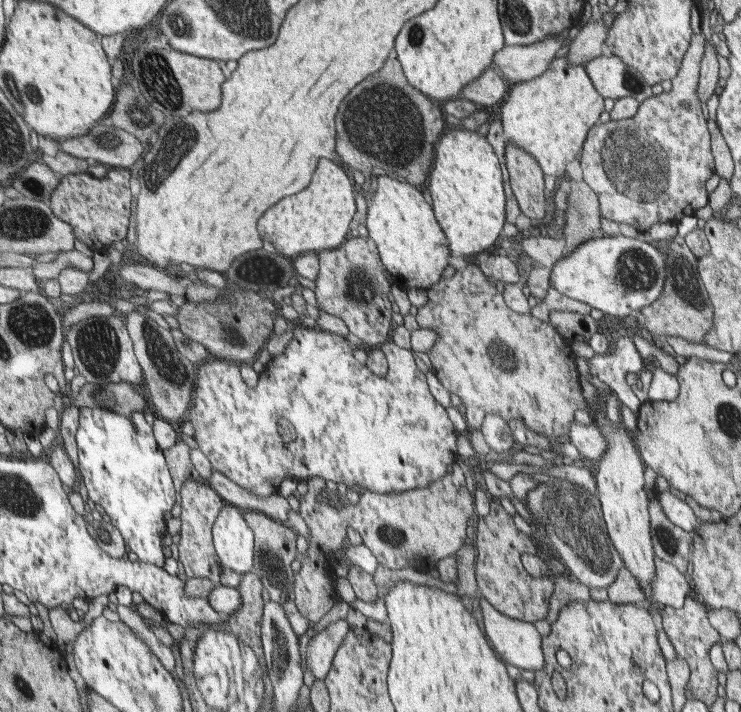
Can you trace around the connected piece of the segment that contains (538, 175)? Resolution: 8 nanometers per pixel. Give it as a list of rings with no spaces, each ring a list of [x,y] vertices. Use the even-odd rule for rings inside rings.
[[[506,144],[506,167],[510,184],[521,212],[532,220],[542,219],[544,202],[544,172],[534,156],[518,145]]]

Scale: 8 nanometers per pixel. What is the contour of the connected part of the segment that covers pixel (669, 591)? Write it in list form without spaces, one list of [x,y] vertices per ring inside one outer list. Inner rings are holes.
[[[655,557],[656,580],[652,582],[652,599],[665,607],[680,609],[688,598],[692,584],[673,564]]]

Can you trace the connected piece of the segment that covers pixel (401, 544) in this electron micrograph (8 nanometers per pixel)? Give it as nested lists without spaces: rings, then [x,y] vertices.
[[[454,464],[452,474],[430,483],[426,487],[382,494],[369,490],[359,490],[359,492],[357,504],[344,501],[342,508],[337,508],[319,499],[316,502],[312,494],[306,494],[306,491],[302,490],[297,513],[309,528],[308,550],[304,556],[299,556],[302,568],[299,573],[295,574],[293,591],[289,598],[294,601],[297,610],[309,622],[318,623],[320,618],[326,616],[330,612],[330,608],[336,604],[336,590],[334,590],[332,580],[337,561],[344,558],[342,554],[345,554],[344,540],[346,540],[348,526],[360,534],[363,544],[371,549],[378,561],[386,568],[400,570],[416,567],[424,570],[428,566],[436,567],[436,562],[439,562],[440,559],[454,555],[464,544],[468,544],[468,528],[472,528],[472,517],[475,519],[478,517],[476,506],[474,506],[476,491],[472,492],[472,484],[468,484],[468,476],[464,476],[464,472],[457,464]]]

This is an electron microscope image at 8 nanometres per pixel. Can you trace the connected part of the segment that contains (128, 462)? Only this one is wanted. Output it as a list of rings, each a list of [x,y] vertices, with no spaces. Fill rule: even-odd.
[[[82,407],[76,444],[80,474],[91,505],[100,504],[106,510],[112,524],[123,536],[125,544],[128,544],[128,548],[138,556],[140,561],[164,567],[167,558],[162,551],[162,538],[167,534],[166,512],[170,512],[176,502],[175,482],[172,482],[173,476],[168,472],[169,466],[166,466],[167,460],[164,460],[165,453],[154,440],[152,426],[144,420],[143,413],[124,414],[116,413],[110,408]]]

